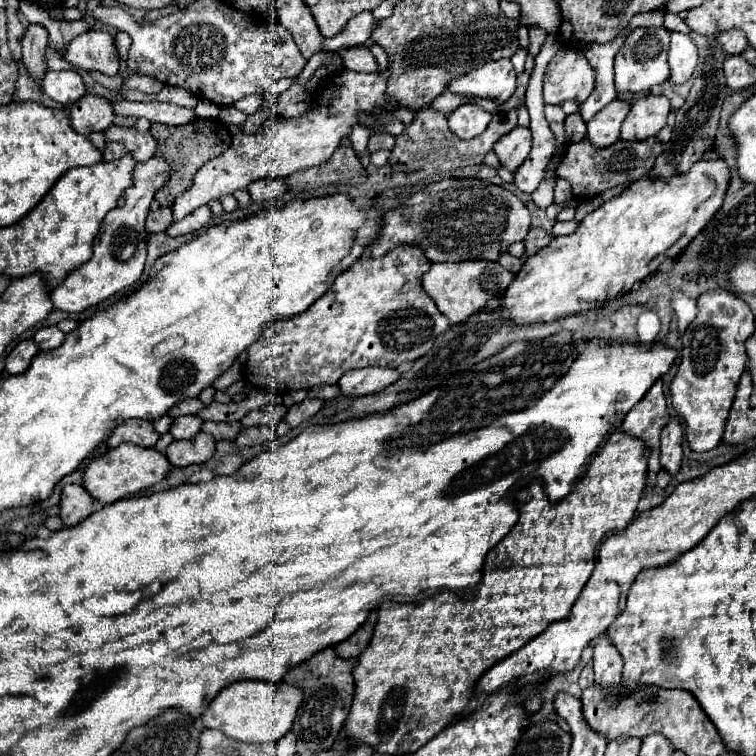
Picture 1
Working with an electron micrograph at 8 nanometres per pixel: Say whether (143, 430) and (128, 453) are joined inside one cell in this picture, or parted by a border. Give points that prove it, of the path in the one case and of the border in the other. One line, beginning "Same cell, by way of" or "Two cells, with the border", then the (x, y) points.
Two cells, with the border (110, 449), (117, 448), (117, 446), (123, 445), (124, 443), (136, 444), (137, 446), (142, 446), (143, 448), (155, 447)

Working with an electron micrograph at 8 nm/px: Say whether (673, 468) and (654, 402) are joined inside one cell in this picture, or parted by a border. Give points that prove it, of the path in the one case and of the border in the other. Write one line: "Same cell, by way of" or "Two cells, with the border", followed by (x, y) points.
Two cells, with the border (662, 469), (659, 458), (660, 435), (661, 432), (665, 429), (665, 426), (667, 426), (667, 424), (669, 423), (670, 417)

